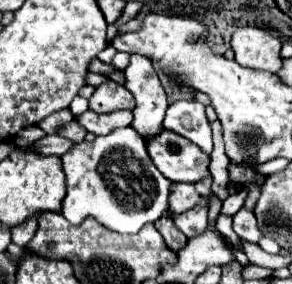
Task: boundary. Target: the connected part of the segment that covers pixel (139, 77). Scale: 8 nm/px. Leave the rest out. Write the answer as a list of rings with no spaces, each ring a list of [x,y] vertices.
[[[130,56],[130,66],[124,72],[124,86],[132,92],[136,100],[132,128],[146,140],[148,136],[156,136],[164,130],[162,120],[168,108],[166,92],[158,80],[154,66],[144,60],[144,56]]]

